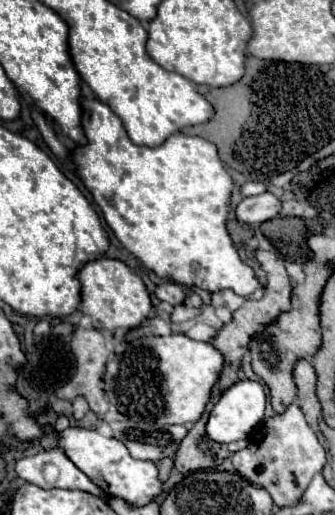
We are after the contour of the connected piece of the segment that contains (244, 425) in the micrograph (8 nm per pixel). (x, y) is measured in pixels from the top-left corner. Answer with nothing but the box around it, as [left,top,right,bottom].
[207,380,265,444]

